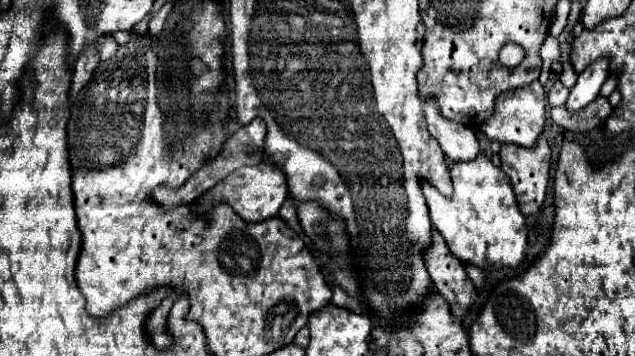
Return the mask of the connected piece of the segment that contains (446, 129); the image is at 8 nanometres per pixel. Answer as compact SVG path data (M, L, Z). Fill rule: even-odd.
M433 97L423 101L423 111L427 117L427 127L429 133L439 141L443 153L447 155L449 163L457 163L457 161L469 161L477 157L479 151L479 143L477 137L473 133L473 129L445 119L441 115L441 111L437 111L439 105Z

